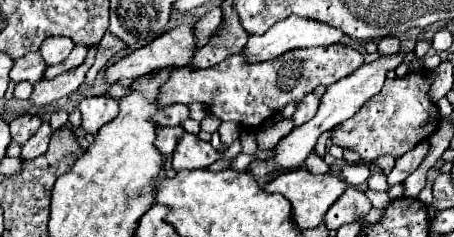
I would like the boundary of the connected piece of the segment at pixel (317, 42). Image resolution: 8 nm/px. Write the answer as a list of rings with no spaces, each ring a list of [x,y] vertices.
[[[288,16],[286,20],[280,20],[276,26],[268,28],[264,34],[252,34],[244,46],[244,58],[248,64],[254,62],[266,62],[272,60],[288,50],[296,50],[296,48],[312,48],[312,46],[330,46],[336,44],[342,38],[342,30],[328,26],[324,22],[312,22],[308,18],[300,18],[300,16]]]

